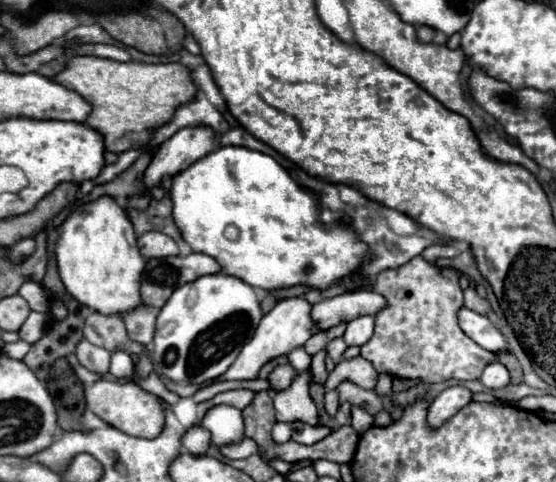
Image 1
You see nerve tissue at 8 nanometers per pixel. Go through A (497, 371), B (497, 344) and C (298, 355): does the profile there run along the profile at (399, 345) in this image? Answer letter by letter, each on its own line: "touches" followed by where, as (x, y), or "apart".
A: touches (484, 368)
B: touches (468, 336)
C: apart

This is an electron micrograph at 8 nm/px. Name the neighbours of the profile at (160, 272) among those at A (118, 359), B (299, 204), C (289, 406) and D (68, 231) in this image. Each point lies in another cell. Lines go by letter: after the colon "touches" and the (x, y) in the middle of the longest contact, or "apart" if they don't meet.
A: apart
B: touches (208, 256)
C: apart
D: touches (139, 282)

